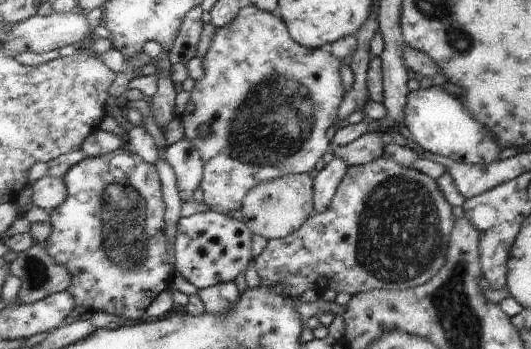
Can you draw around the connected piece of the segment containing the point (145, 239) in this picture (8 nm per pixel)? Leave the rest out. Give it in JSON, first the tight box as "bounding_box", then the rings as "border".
{"bounding_box":[44,148,176,323],"border":[[[122,148],[118,151],[100,157],[91,157],[82,160],[63,177],[64,183],[68,186],[68,199],[55,210],[50,210],[50,223],[53,230],[50,239],[46,241],[44,247],[46,251],[56,259],[58,265],[66,267],[72,277],[72,285],[65,291],[76,297],[78,306],[92,311],[93,313],[106,313],[106,315],[116,315],[121,318],[122,323],[142,322],[146,319],[146,314],[152,303],[159,298],[159,295],[170,289],[174,271],[176,270],[175,245],[168,245],[168,235],[166,235],[166,205],[163,195],[163,184],[157,167],[141,159],[133,153],[130,148]]]}

